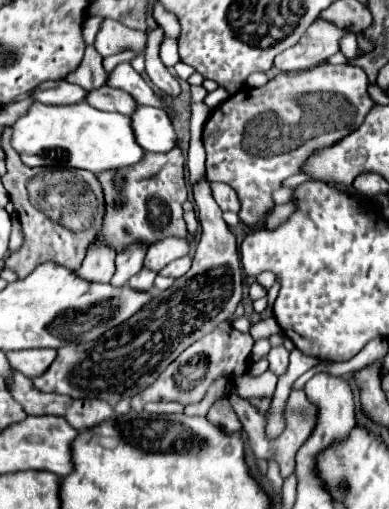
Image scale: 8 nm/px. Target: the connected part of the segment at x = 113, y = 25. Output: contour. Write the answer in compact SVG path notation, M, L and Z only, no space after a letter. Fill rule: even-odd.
M104 20L98 36L96 36L96 50L106 58L118 52L144 52L148 34L142 30L130 30L116 20Z

